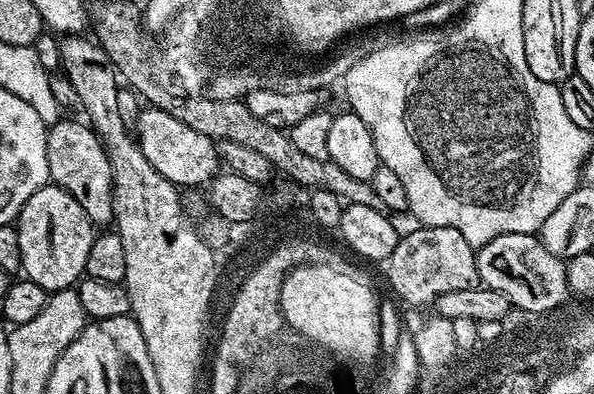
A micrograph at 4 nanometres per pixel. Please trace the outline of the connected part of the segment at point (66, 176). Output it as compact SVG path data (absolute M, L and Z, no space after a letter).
M60 120L55 126L49 127L46 131L46 151L48 152L48 172L50 182L58 186L64 192L68 192L84 208L88 220L93 222L95 227L102 228L107 224L113 223L113 174L109 167L109 156L102 146L94 130L85 121L66 122Z

